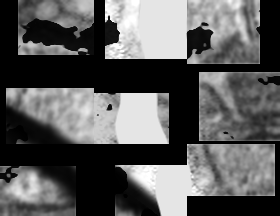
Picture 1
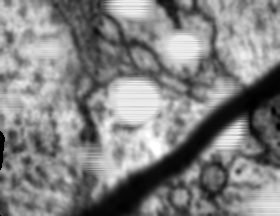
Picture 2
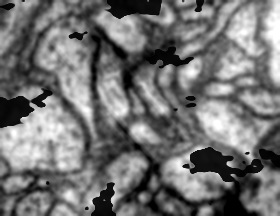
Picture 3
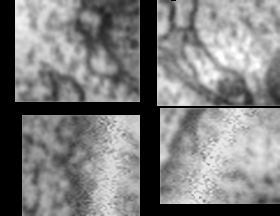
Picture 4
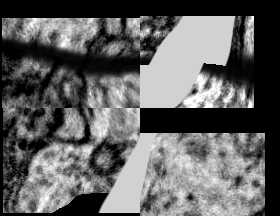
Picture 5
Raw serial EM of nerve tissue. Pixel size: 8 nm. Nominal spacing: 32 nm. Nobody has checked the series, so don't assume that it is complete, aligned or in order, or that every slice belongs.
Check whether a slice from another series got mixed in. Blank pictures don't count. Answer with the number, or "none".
3

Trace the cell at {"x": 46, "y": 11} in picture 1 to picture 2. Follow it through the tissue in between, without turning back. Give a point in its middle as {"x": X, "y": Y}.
{"x": 144, "y": 60}

